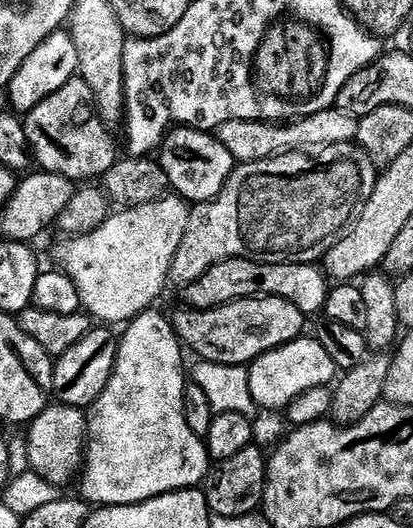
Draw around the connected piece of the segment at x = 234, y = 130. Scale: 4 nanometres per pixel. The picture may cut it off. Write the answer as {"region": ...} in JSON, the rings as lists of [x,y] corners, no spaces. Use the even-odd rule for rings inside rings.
{"region":[[[330,107],[318,114],[301,116],[291,122],[261,122],[258,120],[231,120],[219,130],[222,146],[230,150],[230,154],[240,164],[249,164],[255,160],[265,160],[267,156],[281,156],[284,152],[297,150],[316,150],[323,144],[344,144],[348,146],[356,140],[359,119],[346,114],[338,107]]]}

